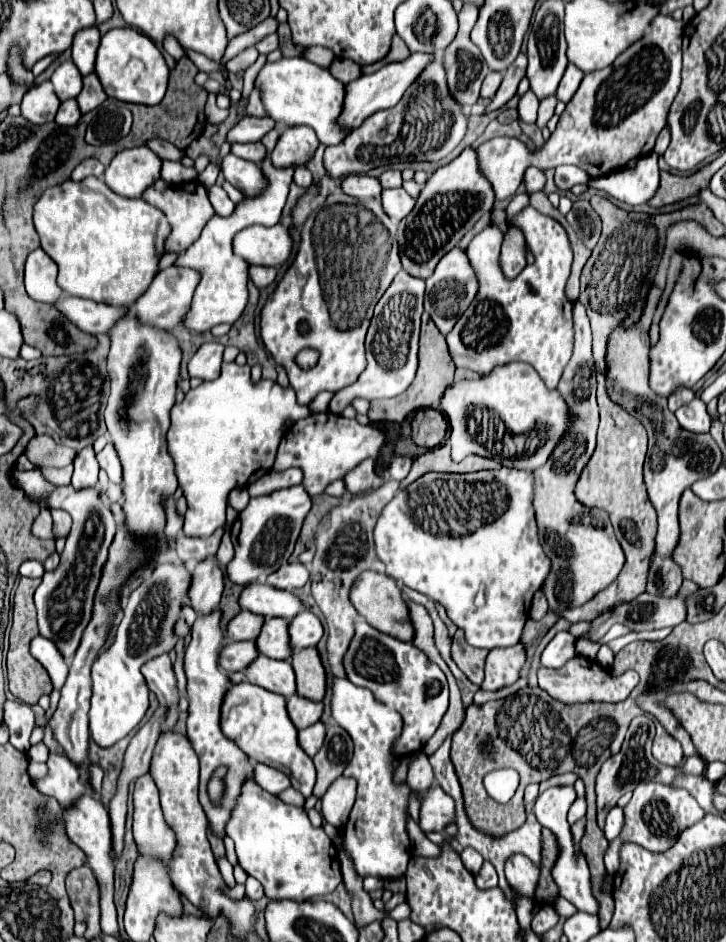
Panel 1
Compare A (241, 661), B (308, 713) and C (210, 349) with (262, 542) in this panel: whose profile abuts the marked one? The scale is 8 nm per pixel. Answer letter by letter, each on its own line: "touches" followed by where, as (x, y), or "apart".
A: apart
B: apart
C: apart

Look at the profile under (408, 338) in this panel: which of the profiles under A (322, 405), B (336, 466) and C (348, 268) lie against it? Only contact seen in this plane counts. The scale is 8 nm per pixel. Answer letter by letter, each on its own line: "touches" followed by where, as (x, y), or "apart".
A: touches (330, 401)
B: touches (334, 412)
C: touches (389, 285)

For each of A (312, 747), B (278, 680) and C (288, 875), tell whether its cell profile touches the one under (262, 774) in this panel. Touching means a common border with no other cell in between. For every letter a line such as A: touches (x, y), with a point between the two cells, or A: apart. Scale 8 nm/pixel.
A: apart
B: apart
C: touches (262, 787)

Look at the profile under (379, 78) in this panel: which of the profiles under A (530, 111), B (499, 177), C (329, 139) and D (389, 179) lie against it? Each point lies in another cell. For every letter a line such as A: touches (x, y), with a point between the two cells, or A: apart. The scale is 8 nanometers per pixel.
A: apart
B: apart
C: touches (342, 109)
D: apart

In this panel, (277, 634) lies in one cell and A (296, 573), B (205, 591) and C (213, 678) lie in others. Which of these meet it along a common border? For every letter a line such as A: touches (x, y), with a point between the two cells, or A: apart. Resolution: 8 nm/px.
A: apart
B: apart
C: apart

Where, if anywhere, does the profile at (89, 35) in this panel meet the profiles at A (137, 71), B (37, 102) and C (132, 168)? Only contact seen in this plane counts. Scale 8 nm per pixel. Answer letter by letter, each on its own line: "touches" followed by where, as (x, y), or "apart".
A: touches (96, 53)
B: apart
C: apart

